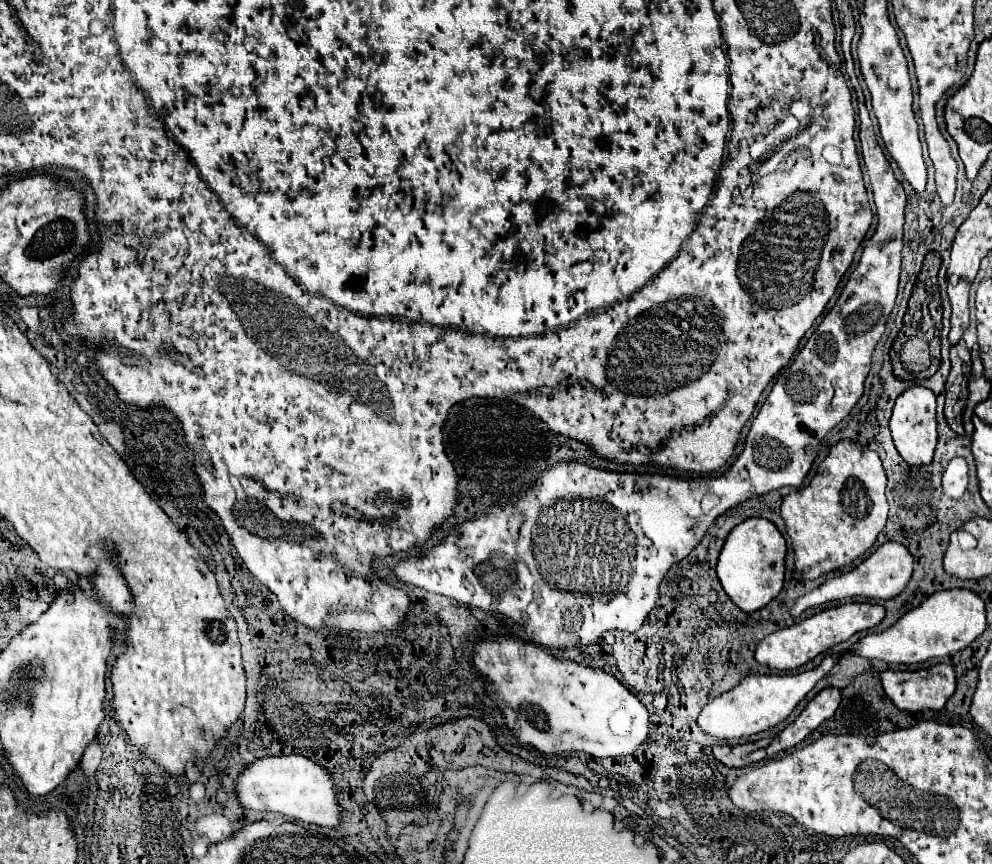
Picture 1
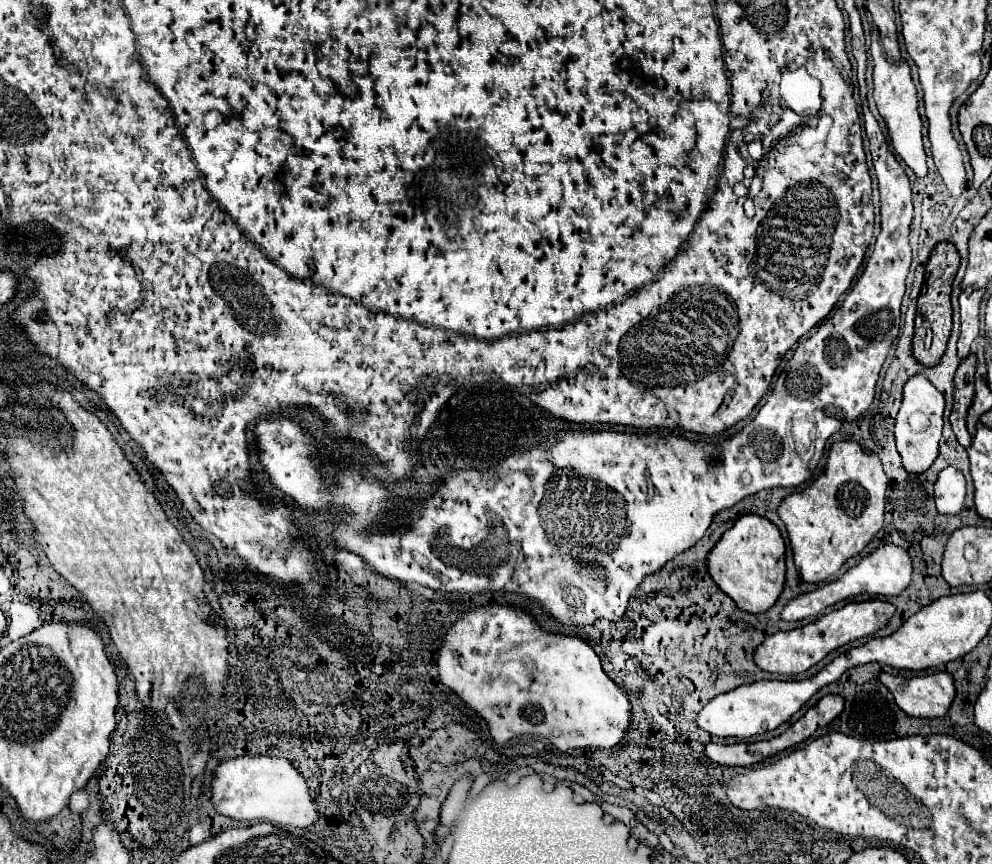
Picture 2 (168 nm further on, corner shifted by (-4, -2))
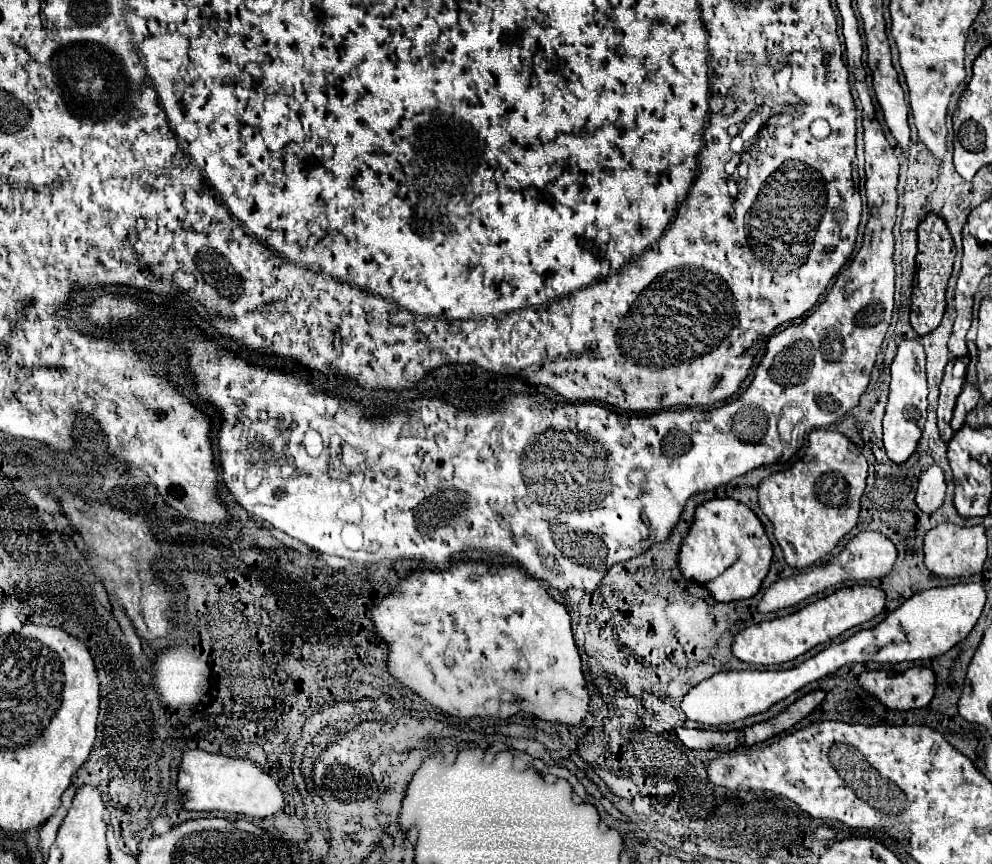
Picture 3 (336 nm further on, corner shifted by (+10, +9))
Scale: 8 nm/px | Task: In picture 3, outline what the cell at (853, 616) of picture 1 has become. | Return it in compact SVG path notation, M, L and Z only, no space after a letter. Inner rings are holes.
M853 586L853 588L841 588L805 608L799 612L793 612L789 616L781 616L775 620L767 620L755 626L745 628L737 634L733 642L733 654L749 664L759 666L771 666L795 660L797 656L805 654L817 644L823 644L845 630L859 626L871 618L875 618L885 606L885 592L873 586Z

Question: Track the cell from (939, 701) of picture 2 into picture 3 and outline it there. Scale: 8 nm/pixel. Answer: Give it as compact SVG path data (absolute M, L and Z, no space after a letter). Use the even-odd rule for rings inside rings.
M909 668L901 674L869 670L859 676L859 684L877 696L891 710L923 708L935 692L935 674L931 668Z

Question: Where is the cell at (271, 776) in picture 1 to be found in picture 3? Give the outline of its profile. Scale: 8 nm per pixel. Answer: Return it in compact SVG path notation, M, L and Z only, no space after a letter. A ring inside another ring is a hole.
M185 750L183 762L179 768L177 788L181 792L181 804L187 810L201 812L227 812L227 814L245 814L267 818L285 808L285 798L271 774L249 758L235 758L213 754L205 750Z

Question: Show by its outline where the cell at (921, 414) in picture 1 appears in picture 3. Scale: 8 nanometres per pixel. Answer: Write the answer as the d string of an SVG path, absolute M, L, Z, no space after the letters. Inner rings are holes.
M903 340L891 364L889 402L883 416L883 444L887 456L895 464L903 464L917 448L927 418L927 380L925 380L925 352L917 340Z

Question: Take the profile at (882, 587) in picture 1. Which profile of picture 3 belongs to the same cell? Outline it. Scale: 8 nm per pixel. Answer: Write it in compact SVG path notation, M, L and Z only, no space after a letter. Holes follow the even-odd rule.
M859 532L855 538L849 540L845 550L841 550L837 556L831 558L831 562L827 566L815 568L815 570L809 570L805 574L797 574L797 576L791 576L791 578L783 578L783 580L777 580L775 584L771 584L771 588L761 598L757 610L767 614L767 612L775 612L775 610L781 610L781 608L795 606L797 602L821 592L829 586L835 586L843 580L883 578L891 572L891 568L895 564L895 558L897 558L897 550L895 550L895 546L889 538L885 538L879 532Z

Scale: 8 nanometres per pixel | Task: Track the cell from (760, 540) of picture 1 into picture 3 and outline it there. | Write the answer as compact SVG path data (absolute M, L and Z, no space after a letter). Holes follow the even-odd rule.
M715 498L701 504L679 552L679 568L685 578L705 586L715 600L733 602L753 598L771 564L771 542L757 514L731 498Z

